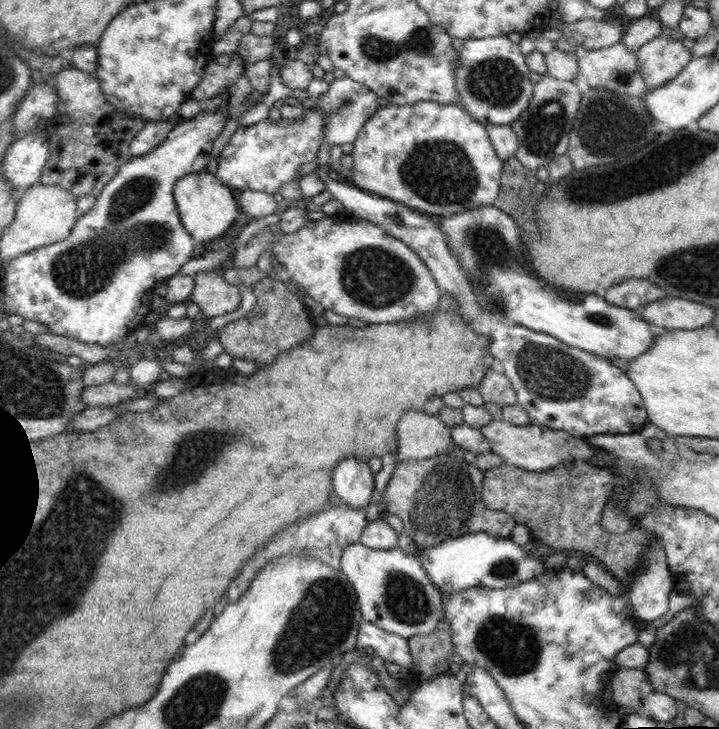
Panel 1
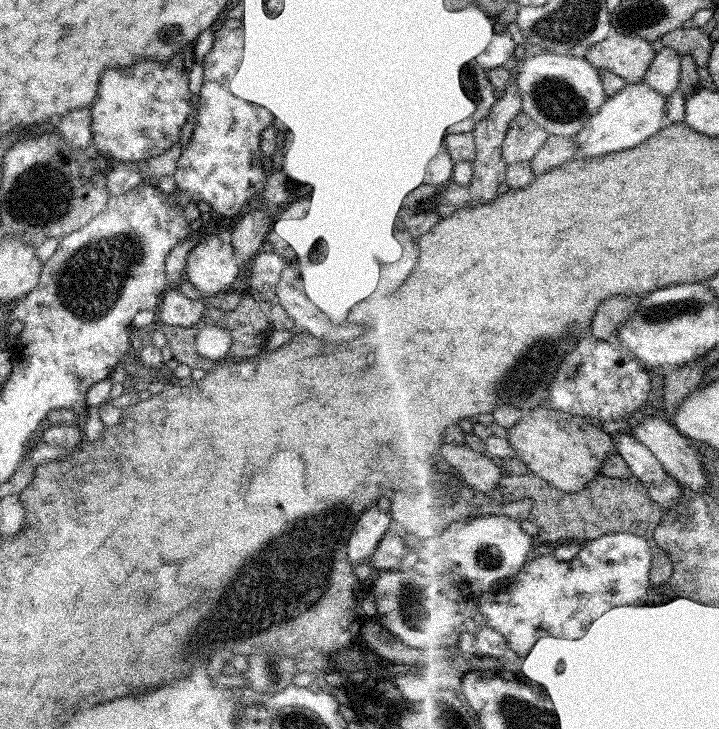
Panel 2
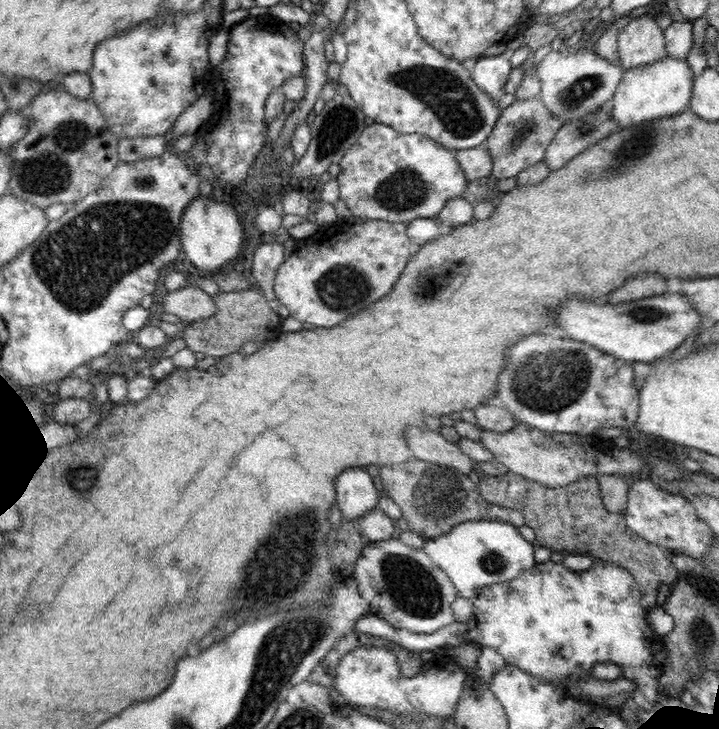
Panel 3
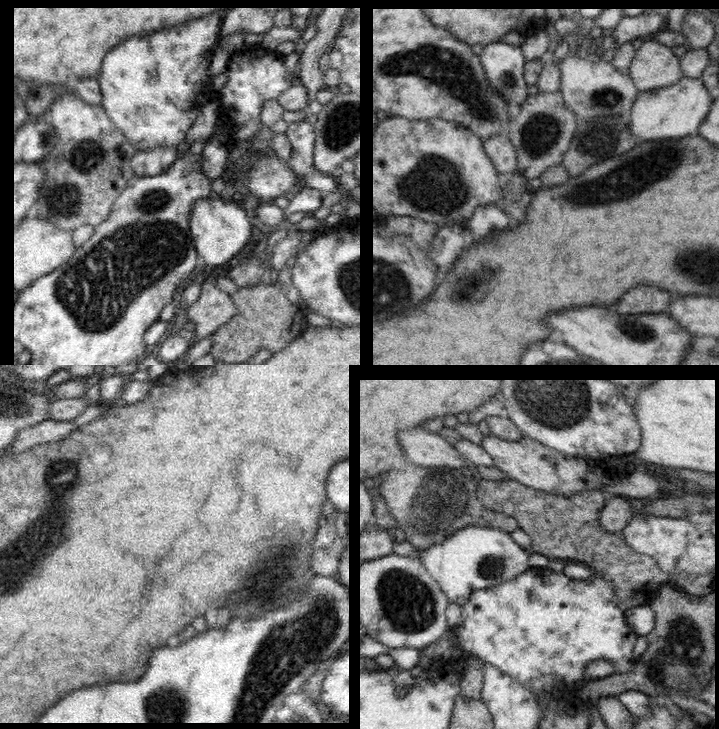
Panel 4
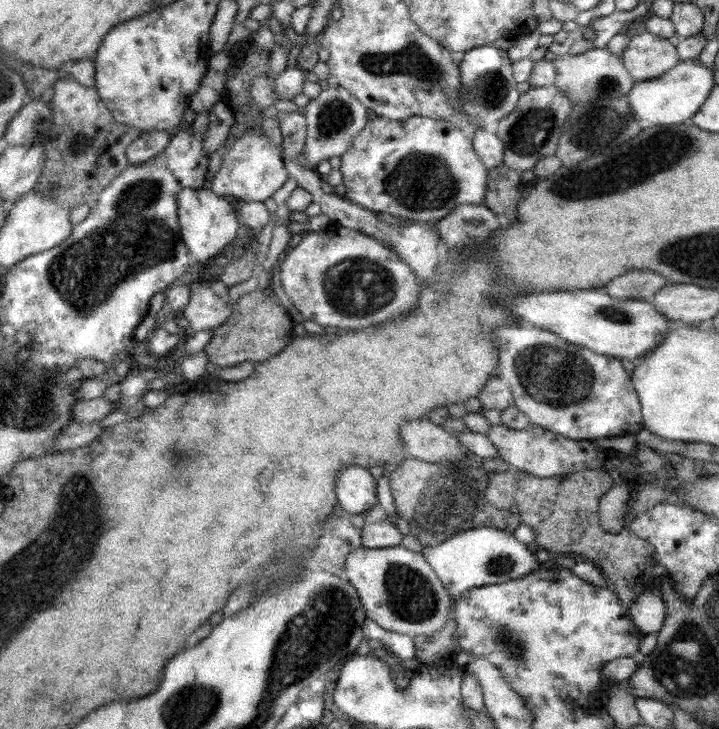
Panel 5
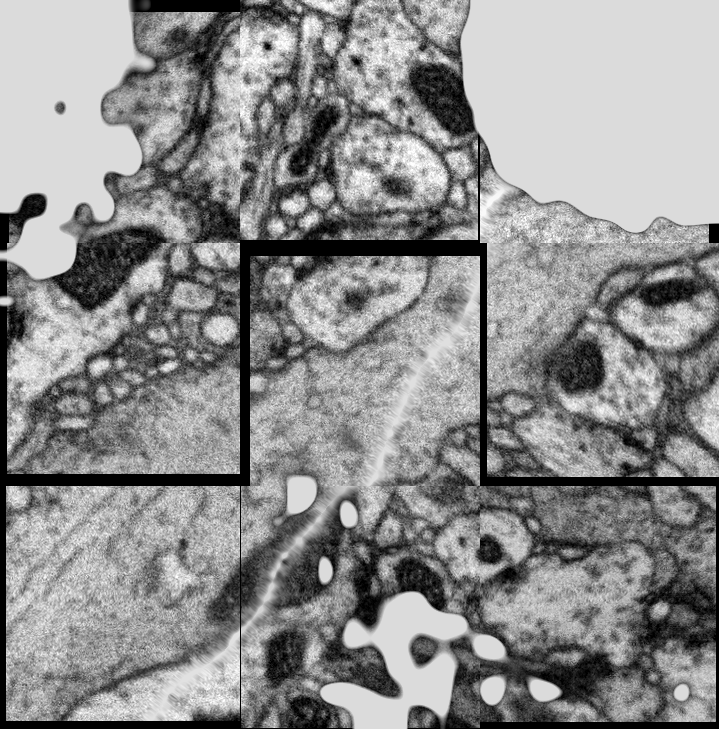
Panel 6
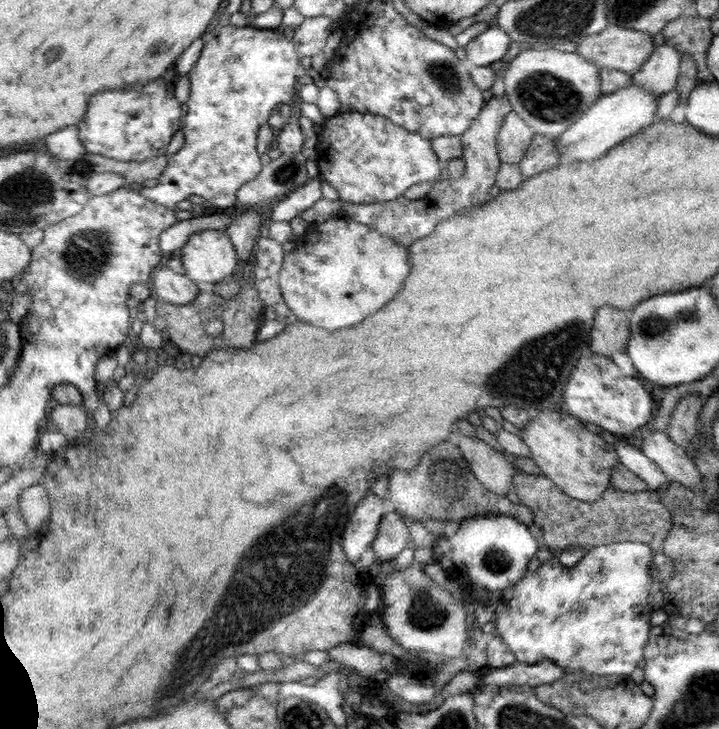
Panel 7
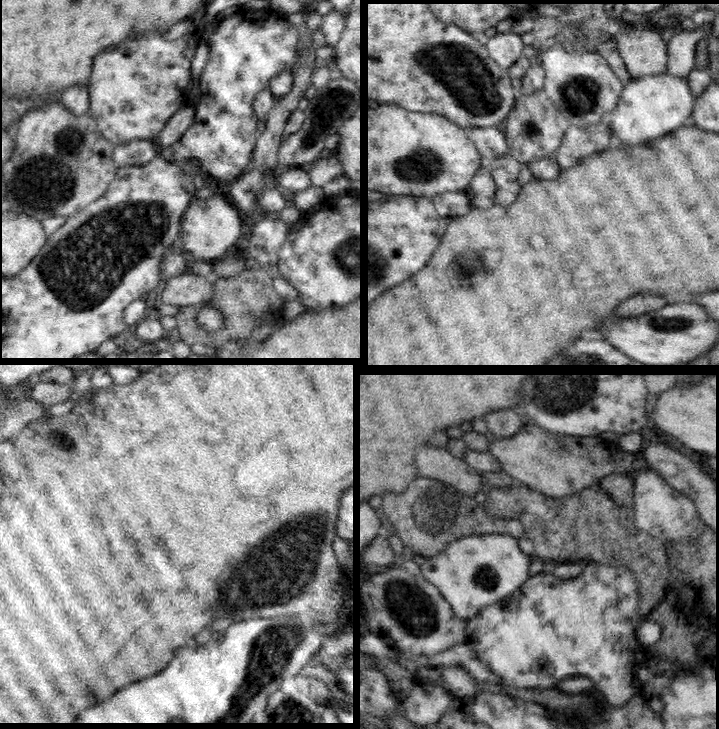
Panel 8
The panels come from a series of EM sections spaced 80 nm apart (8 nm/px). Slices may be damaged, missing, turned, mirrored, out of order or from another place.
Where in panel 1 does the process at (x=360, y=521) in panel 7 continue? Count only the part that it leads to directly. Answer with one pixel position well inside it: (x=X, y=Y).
(x=352, y=483)

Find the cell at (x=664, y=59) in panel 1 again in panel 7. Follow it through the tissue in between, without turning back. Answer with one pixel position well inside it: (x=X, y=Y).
(x=613, y=48)

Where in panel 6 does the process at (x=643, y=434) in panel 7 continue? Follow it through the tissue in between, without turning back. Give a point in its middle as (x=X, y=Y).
(x=704, y=470)

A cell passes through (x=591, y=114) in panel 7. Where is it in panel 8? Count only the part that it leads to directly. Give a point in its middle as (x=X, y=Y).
(x=649, y=107)

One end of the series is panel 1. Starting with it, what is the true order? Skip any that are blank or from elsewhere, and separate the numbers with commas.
1, 5, 4, 3, 8, 6, 2, 7

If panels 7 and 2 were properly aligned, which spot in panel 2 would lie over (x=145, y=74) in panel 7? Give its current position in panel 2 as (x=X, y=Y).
(x=156, y=61)

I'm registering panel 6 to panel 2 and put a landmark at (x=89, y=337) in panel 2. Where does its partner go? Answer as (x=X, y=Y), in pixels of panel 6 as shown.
(x=90, y=311)

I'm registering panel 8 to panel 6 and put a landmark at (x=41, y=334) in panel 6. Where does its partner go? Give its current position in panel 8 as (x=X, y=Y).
(x=30, y=336)

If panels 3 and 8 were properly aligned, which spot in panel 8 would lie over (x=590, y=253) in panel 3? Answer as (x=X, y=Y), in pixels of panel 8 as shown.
(x=600, y=259)

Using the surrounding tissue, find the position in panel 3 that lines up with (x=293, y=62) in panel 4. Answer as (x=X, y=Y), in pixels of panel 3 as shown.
(x=299, y=44)

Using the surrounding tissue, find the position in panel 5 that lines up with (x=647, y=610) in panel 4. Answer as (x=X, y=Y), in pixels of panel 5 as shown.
(x=654, y=607)

